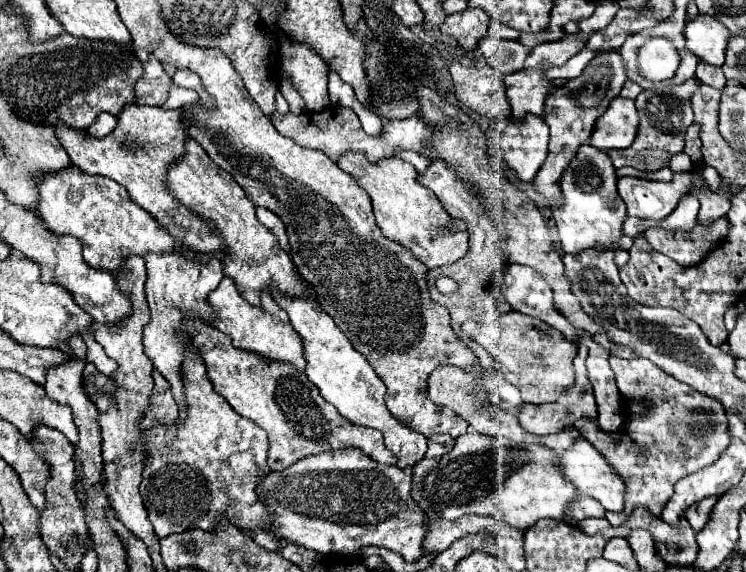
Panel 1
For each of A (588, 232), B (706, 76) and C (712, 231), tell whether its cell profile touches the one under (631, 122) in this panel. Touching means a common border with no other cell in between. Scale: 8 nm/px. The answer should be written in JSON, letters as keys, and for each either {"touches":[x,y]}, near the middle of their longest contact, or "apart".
{"A":{"touches":[597,147]},"B":"apart","C":"apart"}

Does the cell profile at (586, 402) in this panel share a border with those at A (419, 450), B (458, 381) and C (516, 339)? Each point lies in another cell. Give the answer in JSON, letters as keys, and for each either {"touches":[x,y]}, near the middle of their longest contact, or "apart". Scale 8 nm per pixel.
{"A":"apart","B":{"touches":[524,428]},"C":{"touches":[568,388]}}

